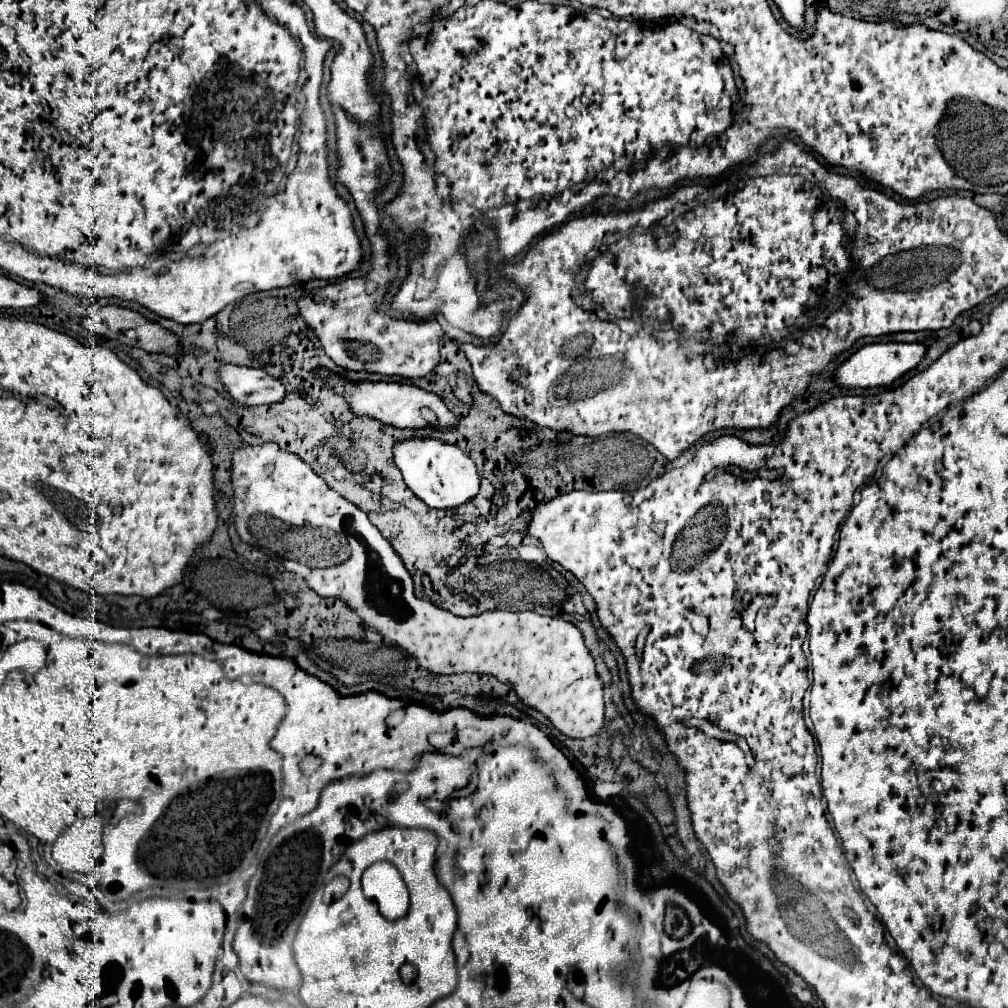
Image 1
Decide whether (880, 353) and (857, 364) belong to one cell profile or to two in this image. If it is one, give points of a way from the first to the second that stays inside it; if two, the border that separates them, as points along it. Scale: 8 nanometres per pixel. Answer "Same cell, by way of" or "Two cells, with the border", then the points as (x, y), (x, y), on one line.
Same cell, by way of (866, 357)

